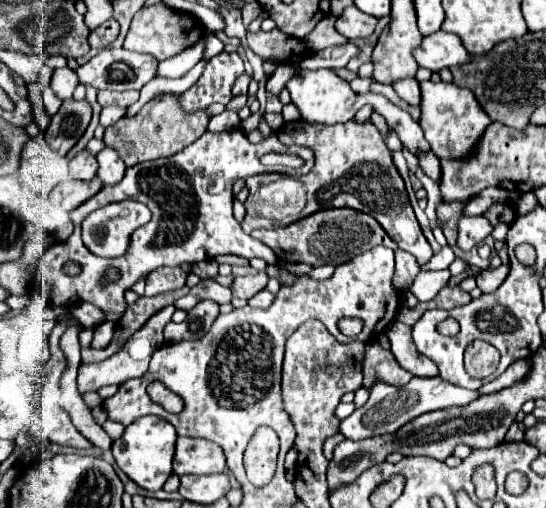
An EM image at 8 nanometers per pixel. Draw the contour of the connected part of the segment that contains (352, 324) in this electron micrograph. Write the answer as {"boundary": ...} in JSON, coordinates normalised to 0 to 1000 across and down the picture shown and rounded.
{"boundary":[[[626,628],[626,632],[619,636],[619,648],[623,648],[630,659],[648,663],[648,659],[656,659],[656,656],[663,652],[663,636],[659,636],[656,628]]]}

